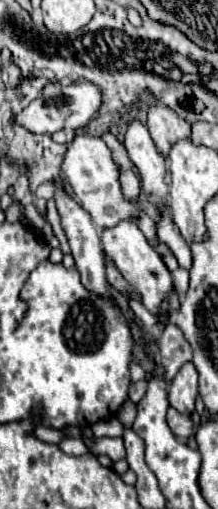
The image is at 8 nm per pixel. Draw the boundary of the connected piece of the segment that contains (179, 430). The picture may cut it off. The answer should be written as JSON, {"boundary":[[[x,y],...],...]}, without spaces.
{"boundary":[[[169,408],[169,410],[167,410],[167,424],[169,424],[171,432],[173,432],[177,438],[181,438],[181,440],[187,440],[189,436],[193,436],[193,434],[195,434],[191,418],[189,418],[189,416],[179,414],[179,412],[177,412],[177,410],[173,410],[173,408]]]}

